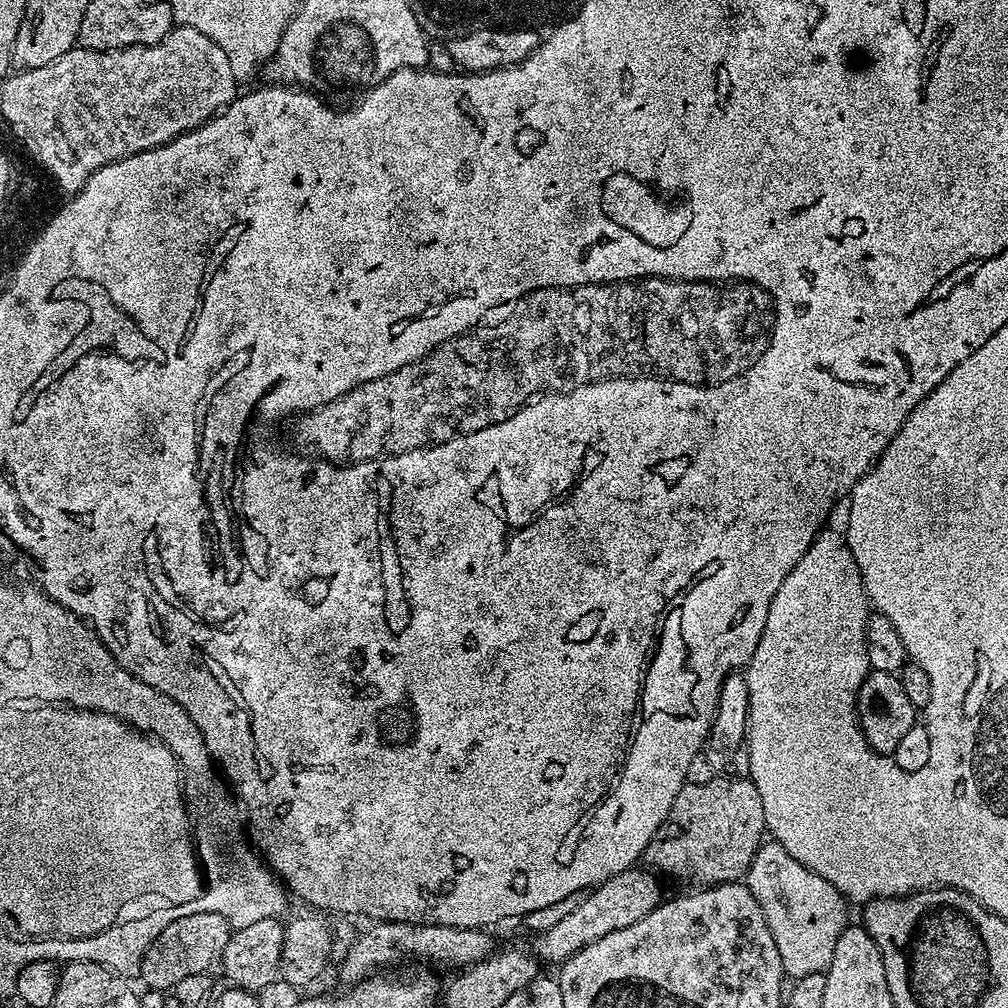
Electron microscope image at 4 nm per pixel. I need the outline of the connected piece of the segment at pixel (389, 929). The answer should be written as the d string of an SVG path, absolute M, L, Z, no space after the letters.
M376 922L348 948L340 964L340 976L345 985L356 984L361 978L384 970L387 964L396 964L409 956L412 960L430 960L440 964L453 964L463 970L492 955L494 945L487 931L478 928L451 928L441 924L394 924Z

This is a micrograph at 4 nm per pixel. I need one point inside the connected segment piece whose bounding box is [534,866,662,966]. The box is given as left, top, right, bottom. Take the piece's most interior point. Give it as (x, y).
(626, 898)

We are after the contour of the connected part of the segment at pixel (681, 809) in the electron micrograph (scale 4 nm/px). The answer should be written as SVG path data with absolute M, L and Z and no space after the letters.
M717 774L714 779L702 786L685 783L678 798L674 798L674 806L670 806L667 820L646 846L642 860L645 865L653 864L648 866L657 873L673 872L676 876L684 876L688 872L689 878L696 886L734 884L743 881L747 876L752 859L759 851L765 836L762 794L758 794L751 779Z

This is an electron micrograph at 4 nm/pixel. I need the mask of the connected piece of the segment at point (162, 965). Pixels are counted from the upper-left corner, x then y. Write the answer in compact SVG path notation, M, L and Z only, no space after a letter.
M203 912L178 918L166 925L148 944L142 958L139 979L145 980L148 986L174 986L190 974L211 973L221 967L229 935L229 922L222 918L222 914Z

